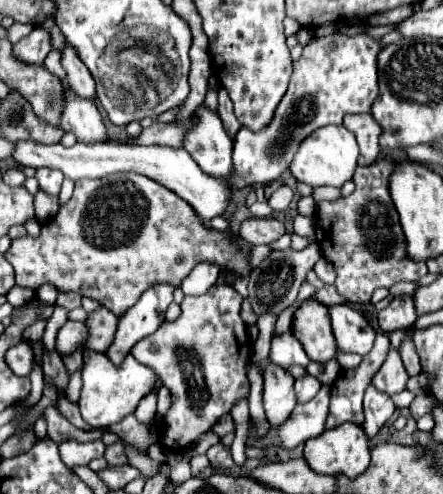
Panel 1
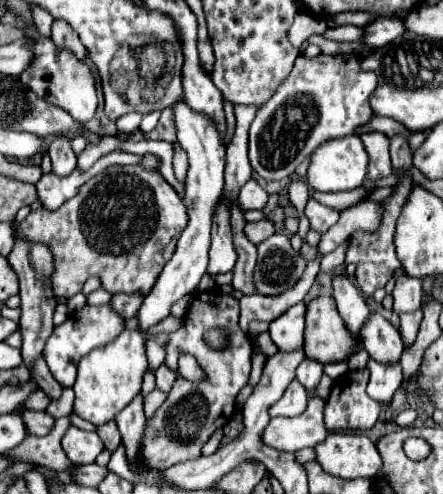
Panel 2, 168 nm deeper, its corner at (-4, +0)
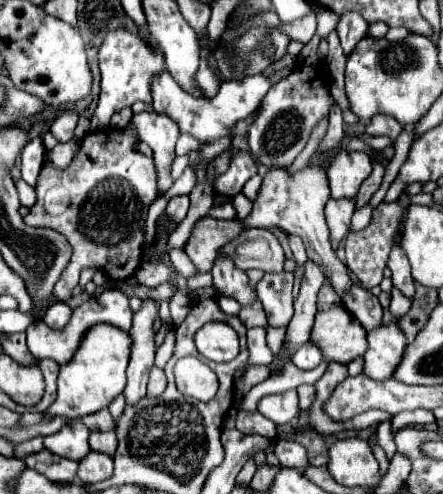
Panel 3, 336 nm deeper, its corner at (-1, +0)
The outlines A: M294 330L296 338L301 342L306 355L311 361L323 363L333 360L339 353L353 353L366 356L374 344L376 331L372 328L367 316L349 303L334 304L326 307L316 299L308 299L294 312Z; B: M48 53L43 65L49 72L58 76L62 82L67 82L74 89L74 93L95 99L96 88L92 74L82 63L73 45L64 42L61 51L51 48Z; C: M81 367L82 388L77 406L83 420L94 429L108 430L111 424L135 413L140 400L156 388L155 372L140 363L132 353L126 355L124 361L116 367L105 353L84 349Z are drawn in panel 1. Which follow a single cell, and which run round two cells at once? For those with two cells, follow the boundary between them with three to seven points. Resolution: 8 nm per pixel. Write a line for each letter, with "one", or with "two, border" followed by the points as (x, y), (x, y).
A: two, border (329, 307), (330, 331), (333, 334), (338, 353)
B: two, border (61, 51), (60, 61), (67, 81)
C: one

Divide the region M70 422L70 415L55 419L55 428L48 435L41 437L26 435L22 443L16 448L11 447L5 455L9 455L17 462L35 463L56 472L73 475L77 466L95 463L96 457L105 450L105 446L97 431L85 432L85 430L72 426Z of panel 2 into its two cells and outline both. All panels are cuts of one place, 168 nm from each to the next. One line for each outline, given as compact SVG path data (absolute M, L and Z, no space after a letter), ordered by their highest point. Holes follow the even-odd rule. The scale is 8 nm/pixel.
M70 415L55 419L55 428L46 436L26 435L23 442L16 448L11 447L5 455L17 462L35 463L56 472L66 472L73 475L77 466L70 463L61 441L71 425Z
M72 425L62 437L61 445L70 463L75 466L95 463L96 457L105 450L104 443L97 431L85 432Z

